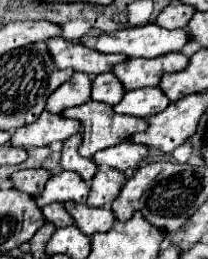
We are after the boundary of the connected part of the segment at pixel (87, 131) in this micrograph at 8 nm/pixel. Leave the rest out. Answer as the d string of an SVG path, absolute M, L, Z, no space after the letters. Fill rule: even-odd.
M94 100L74 106L70 110L62 110L60 116L74 118L82 124L82 146L78 148L78 154L82 154L84 158L90 158L96 152L116 146L128 136L146 130L144 118L116 114L112 106Z

